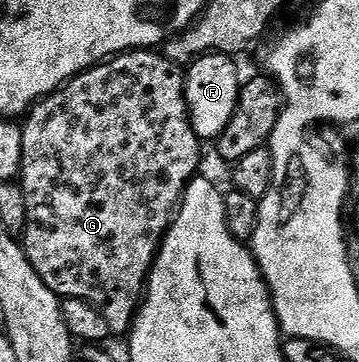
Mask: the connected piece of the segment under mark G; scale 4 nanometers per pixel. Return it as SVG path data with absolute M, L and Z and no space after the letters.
M152 49L143 51L125 51L124 54L115 56L105 62L84 71L69 79L64 86L59 87L54 94L41 99L23 120L22 126L22 169L18 183L24 190L26 201L26 213L28 224L22 236L22 246L28 255L30 265L46 281L48 288L64 299L81 299L90 305L97 307L106 317L106 325L113 336L127 336L130 331L129 324L123 323L127 320L128 299L123 295L127 287L147 288L148 275L156 264L156 255L160 251L160 244L172 226L174 216L177 214L180 200L184 197L184 190L193 179L197 178L200 167L200 147L202 140L196 136L192 128L192 122L188 116L188 102L184 96L185 68L157 53Z

